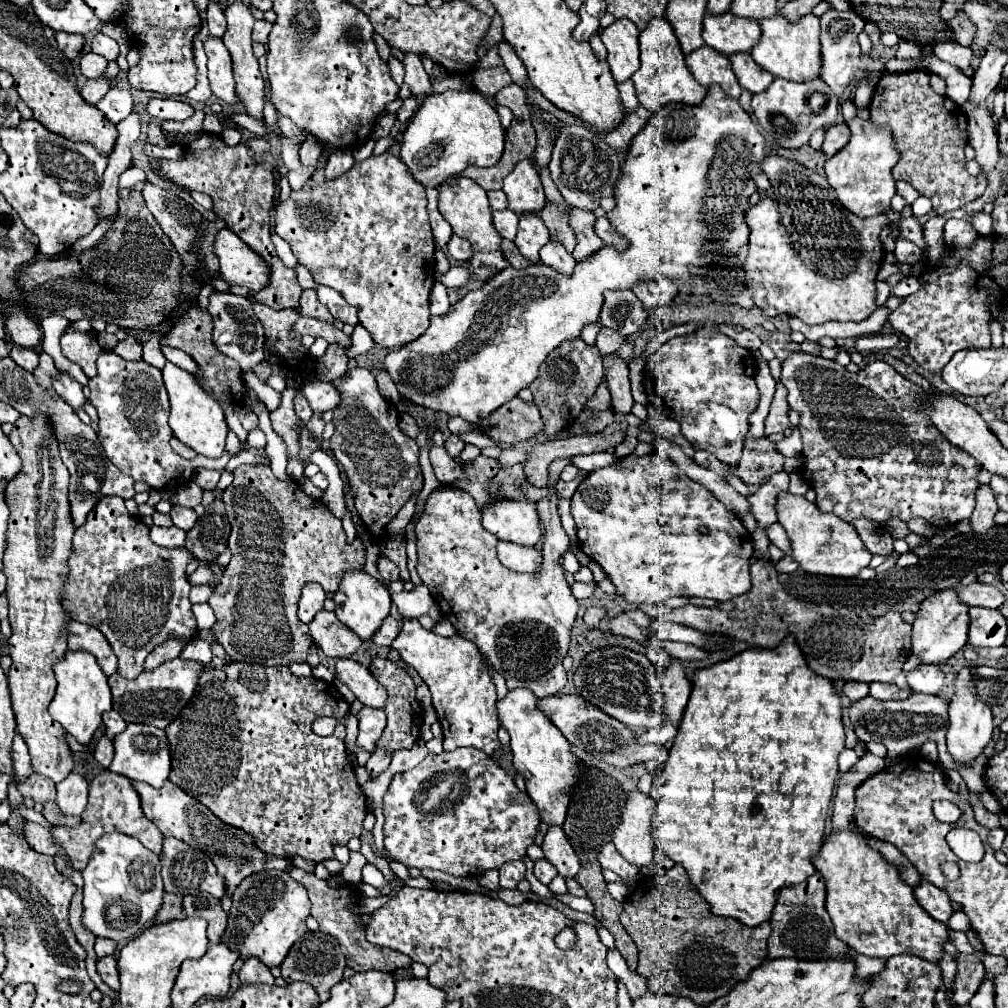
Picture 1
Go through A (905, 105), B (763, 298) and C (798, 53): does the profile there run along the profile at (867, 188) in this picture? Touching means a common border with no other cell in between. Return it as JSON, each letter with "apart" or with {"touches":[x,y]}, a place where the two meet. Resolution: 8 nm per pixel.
{"A":{"touches":[894,142]},"B":{"touches":[846,207]},"C":"apart"}

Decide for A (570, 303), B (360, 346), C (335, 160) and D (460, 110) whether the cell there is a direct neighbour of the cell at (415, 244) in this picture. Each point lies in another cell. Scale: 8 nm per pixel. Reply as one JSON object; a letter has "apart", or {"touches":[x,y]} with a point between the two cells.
{"A":{"touches":[416,339]},"B":{"touches":[369,332]},"C":{"touches":[341,174]},"D":{"touches":[410,173]}}

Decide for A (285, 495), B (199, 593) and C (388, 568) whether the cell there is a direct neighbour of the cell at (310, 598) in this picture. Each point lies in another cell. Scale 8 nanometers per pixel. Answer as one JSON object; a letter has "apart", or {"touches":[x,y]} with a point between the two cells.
{"A":{"touches":[299,598]},"B":"apart","C":"apart"}

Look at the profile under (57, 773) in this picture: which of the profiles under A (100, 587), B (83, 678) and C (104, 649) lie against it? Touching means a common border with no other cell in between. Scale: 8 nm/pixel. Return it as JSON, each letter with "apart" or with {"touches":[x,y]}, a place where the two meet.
{"A":{"touches":[65,578]},"B":{"touches":[54,694]},"C":{"touches":[67,633]}}

